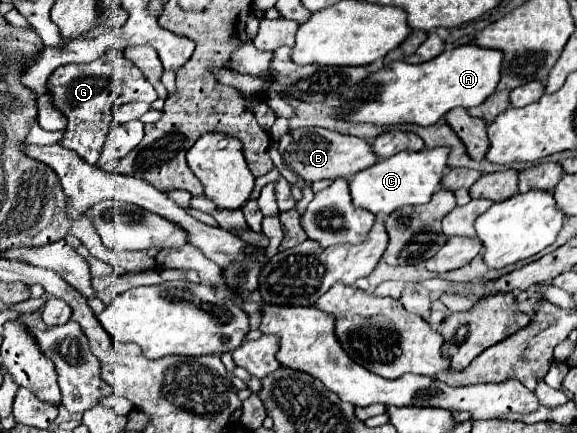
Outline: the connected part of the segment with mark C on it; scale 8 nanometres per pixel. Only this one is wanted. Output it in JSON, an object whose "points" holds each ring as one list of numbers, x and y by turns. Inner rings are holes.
{"points":[[435,147,421,151,401,151,389,159,377,161,373,167,367,167,349,179,349,191,357,207,369,209,371,213,393,213,405,205,429,203,435,189,441,185,441,179,447,171,451,147]]}

